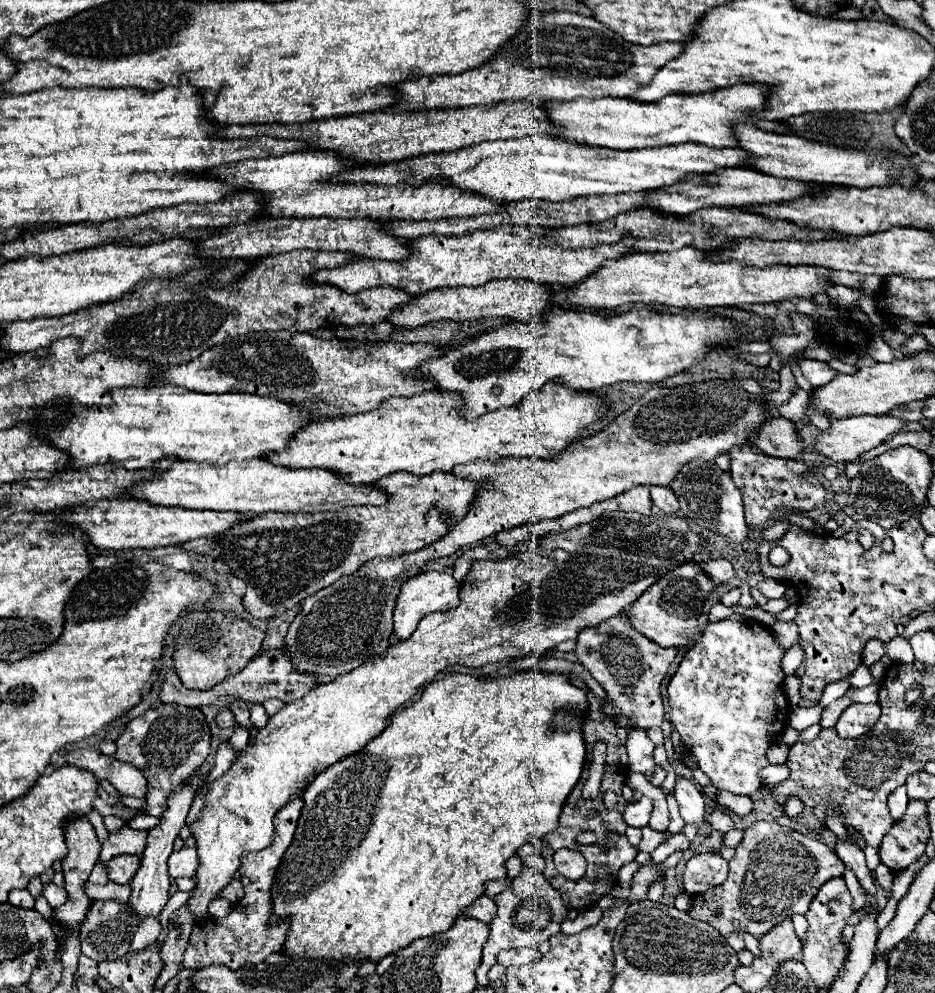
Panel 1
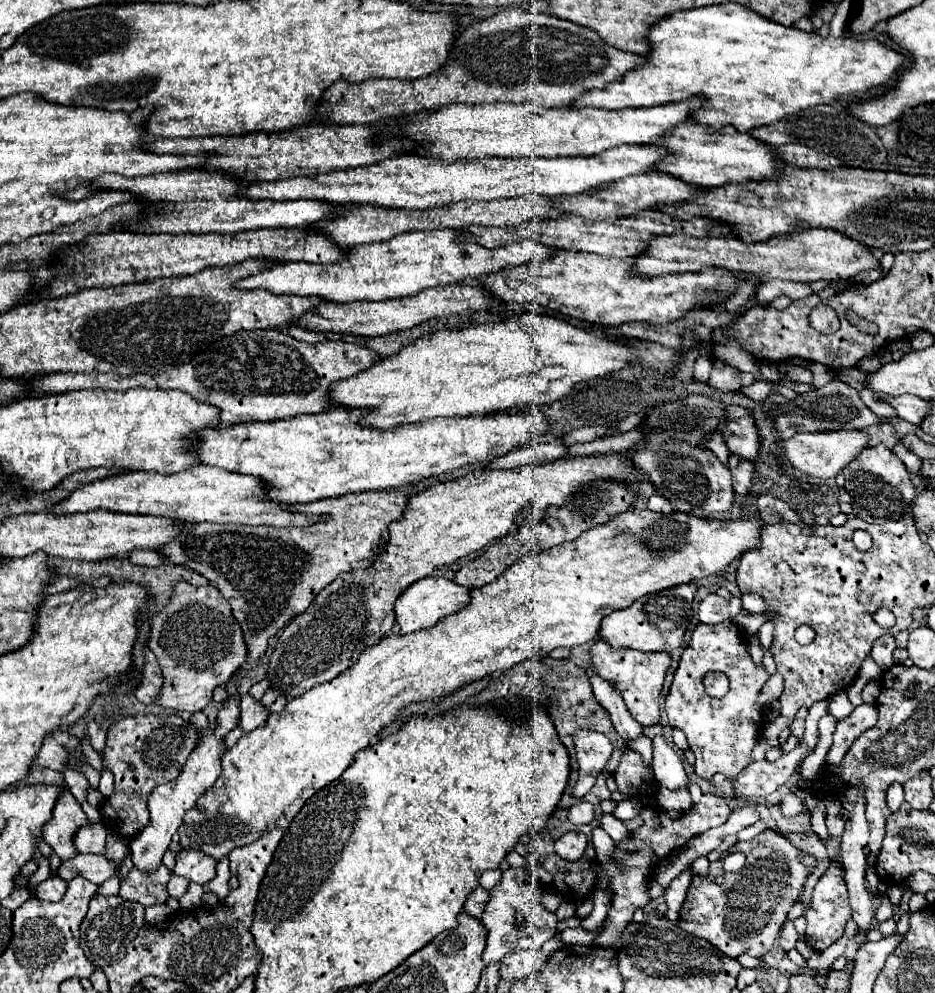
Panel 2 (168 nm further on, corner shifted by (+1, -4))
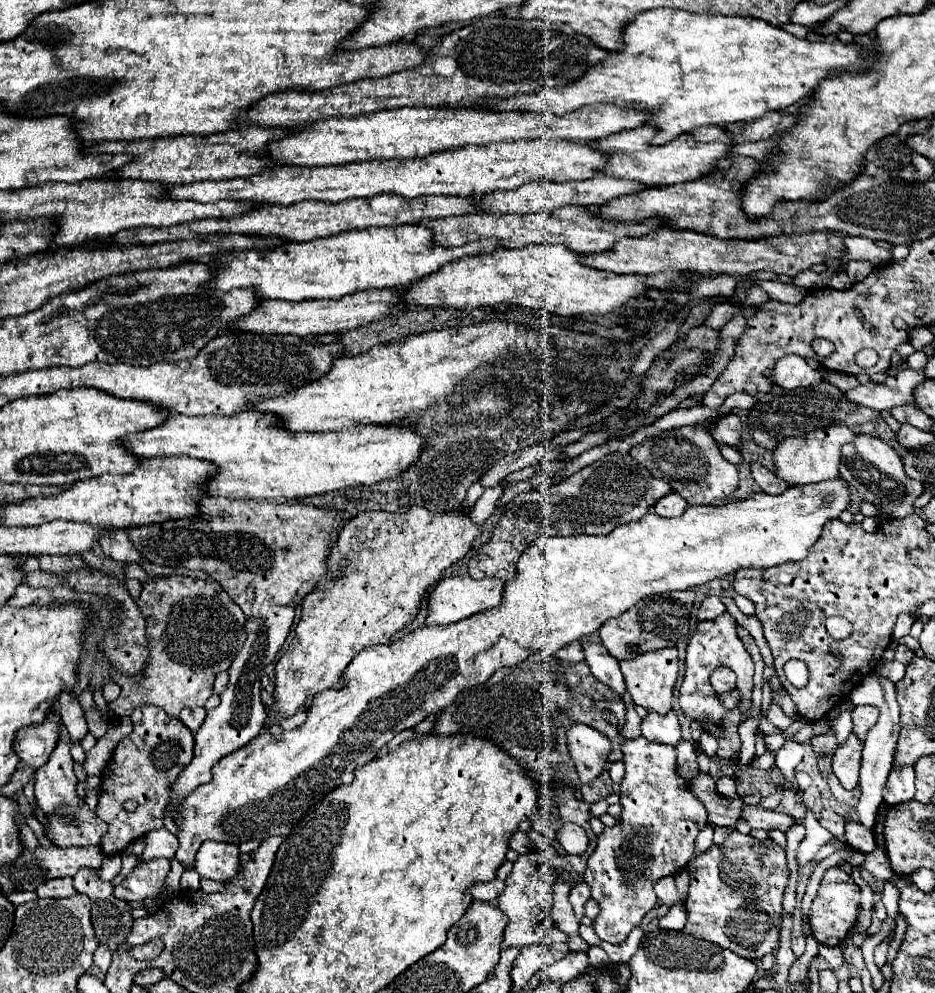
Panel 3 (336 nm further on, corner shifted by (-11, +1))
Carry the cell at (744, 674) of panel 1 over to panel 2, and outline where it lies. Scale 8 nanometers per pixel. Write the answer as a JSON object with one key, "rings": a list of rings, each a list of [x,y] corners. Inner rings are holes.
{"rings":[[[731,620],[695,626],[665,698],[665,712],[669,724],[687,734],[689,750],[695,754],[697,776],[711,780],[717,772],[723,772],[733,782],[733,778],[751,762],[751,750],[763,730],[761,708],[755,706],[755,700],[765,682],[767,672],[763,666],[753,664],[751,656],[745,652],[745,638]],[[711,670],[723,672],[731,682],[731,690],[719,700],[707,696],[703,690],[703,678]]]}

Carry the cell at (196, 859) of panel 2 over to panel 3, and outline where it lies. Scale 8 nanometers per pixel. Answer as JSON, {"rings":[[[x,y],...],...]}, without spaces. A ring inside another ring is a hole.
{"rings":[[[205,841],[197,855],[193,869],[207,879],[215,881],[229,881],[235,877],[239,867],[239,849],[231,843],[217,843],[217,841]]]}

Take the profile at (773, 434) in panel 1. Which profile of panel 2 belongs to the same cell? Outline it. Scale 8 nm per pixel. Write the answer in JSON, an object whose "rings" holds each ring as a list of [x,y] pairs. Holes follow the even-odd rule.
{"rings":[[[751,416],[731,420],[723,428],[723,438],[731,454],[753,460],[759,452],[759,434]]]}

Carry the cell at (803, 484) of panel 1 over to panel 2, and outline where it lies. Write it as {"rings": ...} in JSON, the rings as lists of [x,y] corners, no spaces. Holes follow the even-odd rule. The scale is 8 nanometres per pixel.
{"rings":[[[729,456],[727,462],[731,476],[733,476],[733,488],[739,496],[747,496],[751,484],[753,484],[753,464],[741,456]]]}

